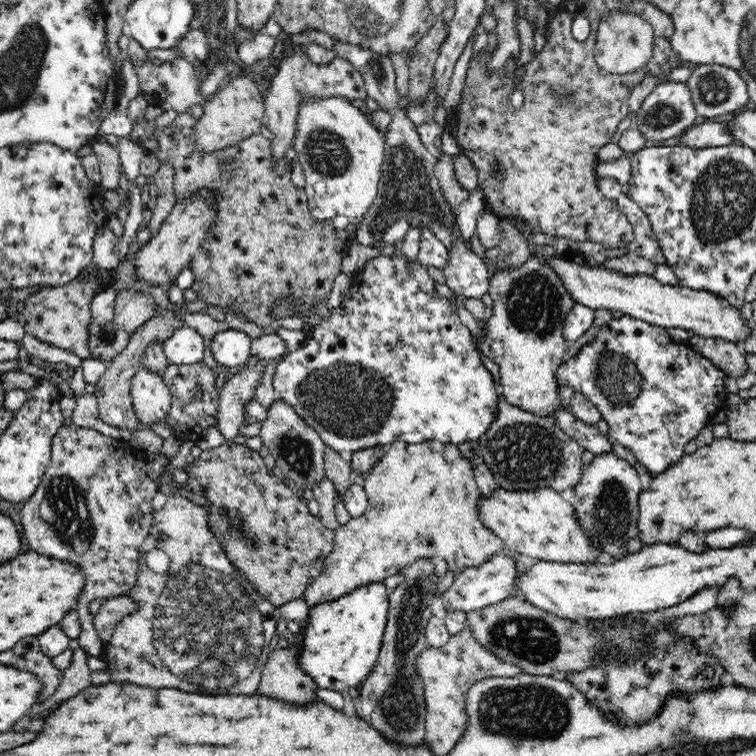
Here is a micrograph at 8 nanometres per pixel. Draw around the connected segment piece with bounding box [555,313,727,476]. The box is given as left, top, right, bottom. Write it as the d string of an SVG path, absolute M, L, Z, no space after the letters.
M624 313L599 326L594 340L585 344L555 372L557 387L570 386L576 394L584 395L606 421L611 441L631 450L651 472L664 472L685 455L684 446L700 434L712 416L726 407L725 372L712 364L688 343L670 338L667 328L657 327Z

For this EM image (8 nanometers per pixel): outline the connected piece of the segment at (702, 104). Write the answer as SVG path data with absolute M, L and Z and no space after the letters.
M702 64L693 70L687 80L692 91L692 103L696 107L697 115L704 116L707 120L725 119L733 116L733 112L744 108L750 102L748 85L740 71L720 66L718 64Z

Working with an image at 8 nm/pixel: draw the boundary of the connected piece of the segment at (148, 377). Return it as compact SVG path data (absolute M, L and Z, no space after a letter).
M138 370L132 378L131 399L139 428L168 420L172 409L172 395L160 374Z

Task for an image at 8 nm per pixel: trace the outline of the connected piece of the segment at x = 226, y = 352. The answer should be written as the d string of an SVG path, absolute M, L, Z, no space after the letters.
M234 328L214 334L210 347L215 363L232 368L243 365L252 353L252 340L248 333Z

